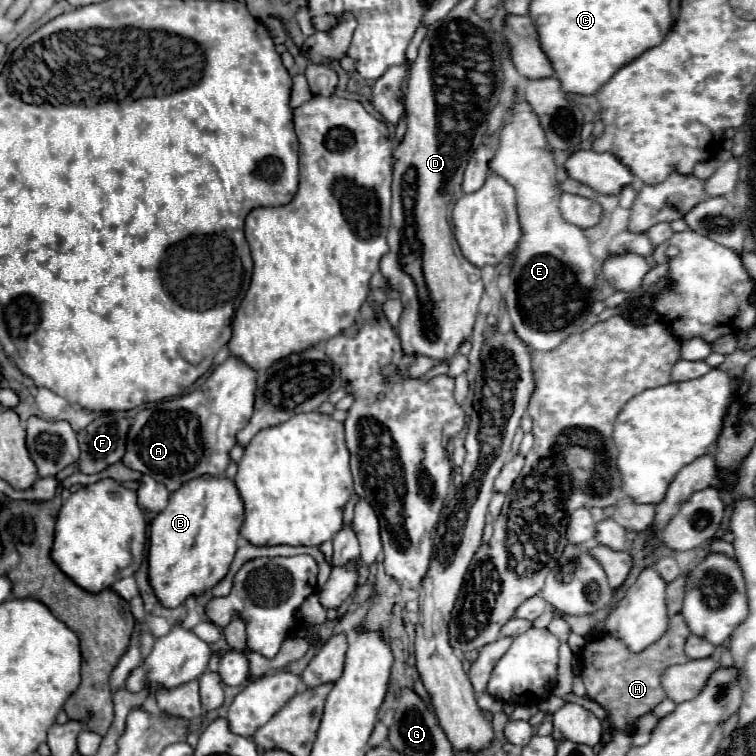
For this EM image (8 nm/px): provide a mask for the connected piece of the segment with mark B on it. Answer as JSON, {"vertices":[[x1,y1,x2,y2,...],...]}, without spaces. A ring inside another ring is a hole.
{"vertices":[[197,477,173,491,169,505,153,519,149,535,149,583,155,597,165,607,179,607,187,597,197,597,211,591,229,571,229,565,237,551,239,527,243,525,243,501,233,481,223,477]]}

